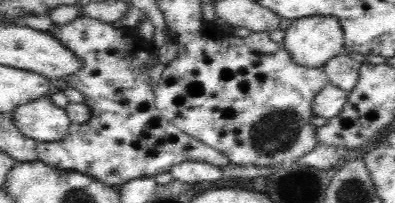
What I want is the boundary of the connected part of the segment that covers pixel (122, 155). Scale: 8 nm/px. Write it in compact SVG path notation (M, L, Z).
M80 16L61 26L53 23L46 32L80 59L80 70L62 79L66 87L82 93L91 118L83 125L71 124L66 137L60 142L38 143L37 152L42 162L62 170L86 174L110 187L138 178L156 177L184 161L208 162L226 168L234 165L227 156L224 158L222 152L172 126L158 111L155 105L156 85L149 76L150 70L158 64L154 52L148 52L152 42L148 41L146 46L146 41L142 42L140 37L134 36L134 50L122 54L122 46L114 44L120 40L120 32L114 32L111 23L104 24Z

